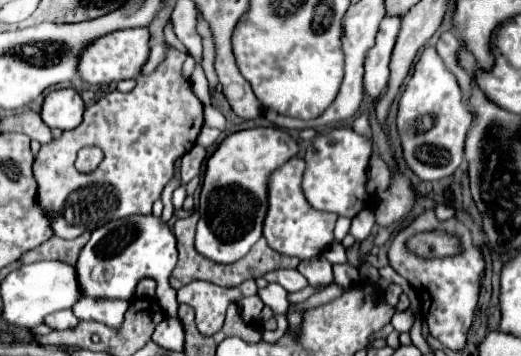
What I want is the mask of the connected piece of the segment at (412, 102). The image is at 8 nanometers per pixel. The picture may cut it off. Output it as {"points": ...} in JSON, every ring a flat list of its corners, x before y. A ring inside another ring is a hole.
{"points":[[426,47,414,65,414,73,400,95,396,125,402,143,402,155,408,169,422,181,438,181,452,175,464,161,464,139,472,115,462,99,456,77,444,67,434,47]]}

